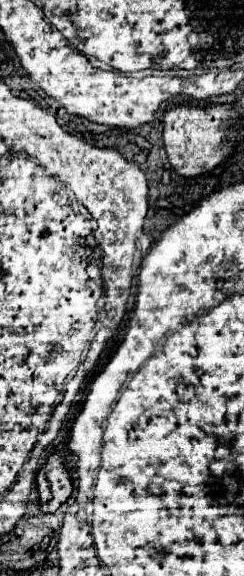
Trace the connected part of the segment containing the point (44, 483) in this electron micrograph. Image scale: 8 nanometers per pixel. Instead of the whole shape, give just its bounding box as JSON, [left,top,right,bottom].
[36,452,72,514]

